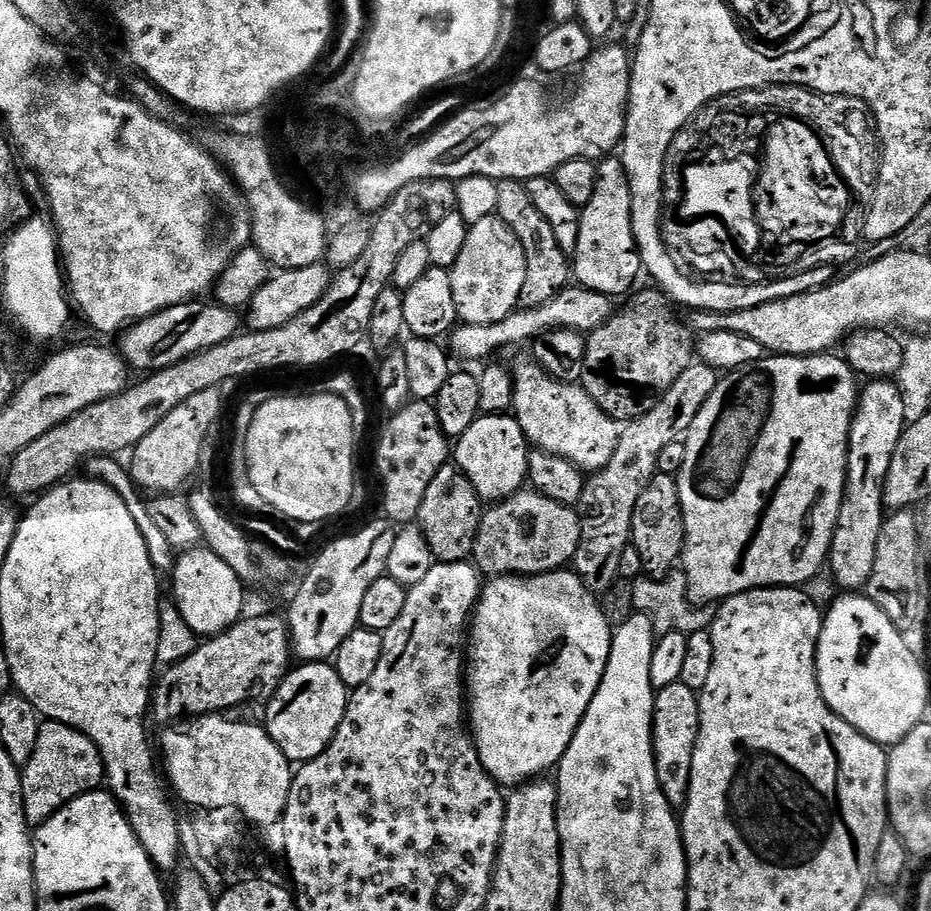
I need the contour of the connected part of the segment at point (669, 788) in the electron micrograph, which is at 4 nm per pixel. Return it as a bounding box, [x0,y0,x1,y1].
[652,684,700,809]

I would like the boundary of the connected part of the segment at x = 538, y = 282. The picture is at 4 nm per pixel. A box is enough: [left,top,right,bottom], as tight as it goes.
[497,180,574,308]

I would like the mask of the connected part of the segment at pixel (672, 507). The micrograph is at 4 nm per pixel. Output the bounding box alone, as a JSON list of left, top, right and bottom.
[630,474,684,579]

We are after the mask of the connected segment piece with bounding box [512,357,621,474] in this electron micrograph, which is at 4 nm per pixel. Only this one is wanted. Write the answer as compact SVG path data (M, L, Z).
M526 358L512 365L515 382L513 413L524 437L533 447L564 457L585 473L603 471L617 449L619 423L606 415L581 385L556 380L536 361Z

